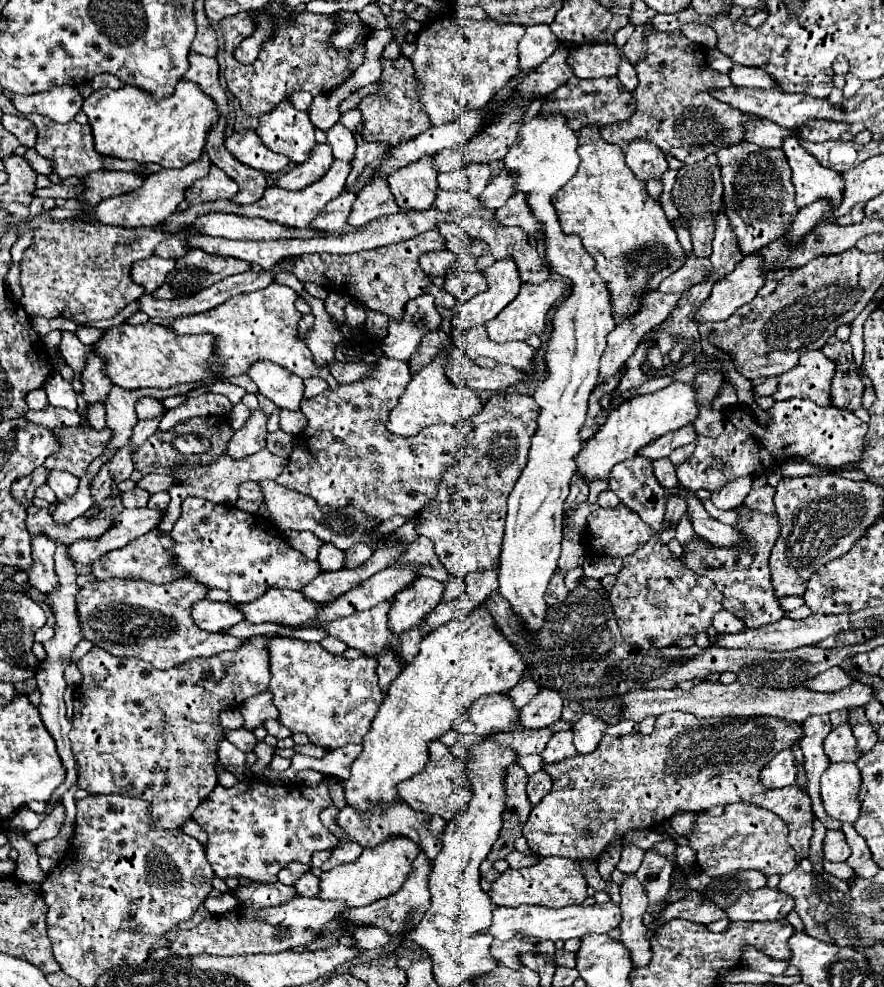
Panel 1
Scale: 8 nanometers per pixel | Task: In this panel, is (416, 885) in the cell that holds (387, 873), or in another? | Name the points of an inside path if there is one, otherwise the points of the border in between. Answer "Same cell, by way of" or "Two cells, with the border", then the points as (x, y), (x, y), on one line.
Two cells, with the border (388, 895), (396, 893), (396, 891), (400, 889), (402, 885), (404, 885), (404, 883), (408, 880), (409, 874), (413, 871), (414, 863)

